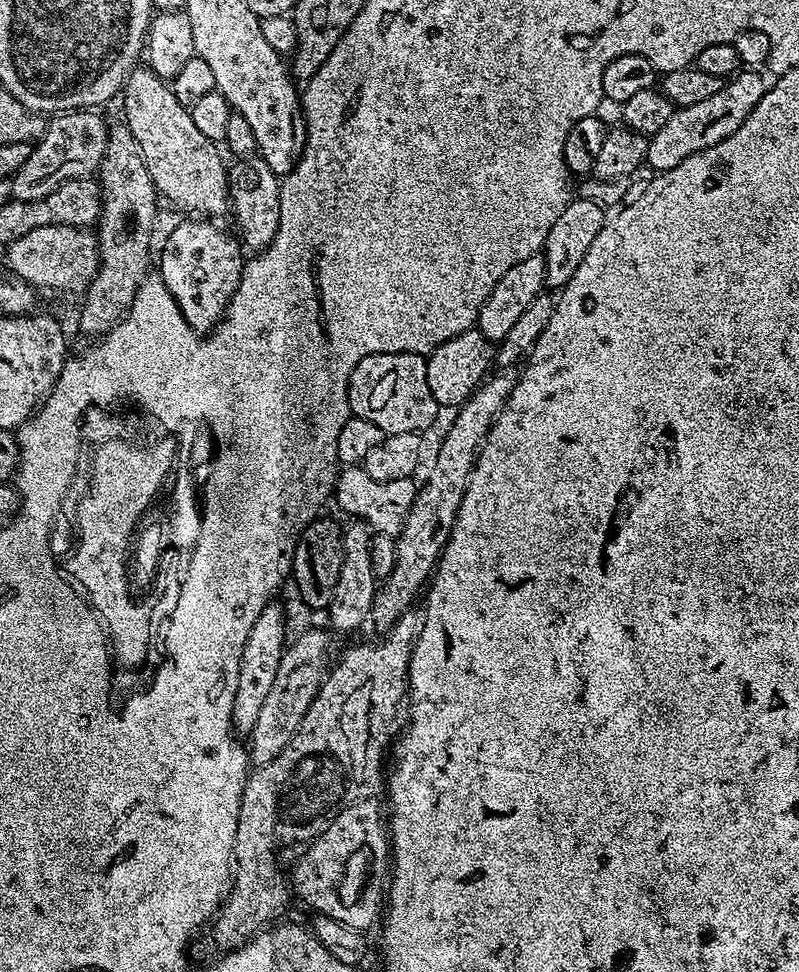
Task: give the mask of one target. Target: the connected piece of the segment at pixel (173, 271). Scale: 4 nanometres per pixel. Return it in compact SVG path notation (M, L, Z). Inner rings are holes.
M208 218L184 219L188 220L174 225L172 233L164 240L158 278L166 286L166 290L170 290L189 329L202 334L216 326L228 307L228 299L240 281L246 256L243 256L245 253L242 251L241 241L231 231L223 232L216 225L219 223Z

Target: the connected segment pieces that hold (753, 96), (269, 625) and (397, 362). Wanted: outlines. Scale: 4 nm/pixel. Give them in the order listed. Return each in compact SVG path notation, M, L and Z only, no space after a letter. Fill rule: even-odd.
M740 70L735 73L724 85L722 90L718 90L718 94L713 94L711 98L705 98L702 102L694 102L694 106L686 106L685 108L676 108L672 113L670 122L666 122L666 126L662 126L662 130L658 130L654 135L647 137L648 142L648 158L647 167L653 173L659 174L670 170L698 150L706 150L710 146L714 146L718 142L722 142L722 138L728 138L730 134L734 134L734 130L738 130L738 126L742 126L742 122L746 120L750 114L750 110L754 110L754 106L758 106L760 99L764 97L766 91L766 80L759 76L756 70Z
M268 602L254 618L252 629L240 651L240 659L236 662L234 683L230 688L232 694L230 721L237 733L251 732L254 722L258 720L258 710L262 710L262 702L266 700L266 693L270 690L274 674L278 670L280 655L285 647L284 612L274 602Z
M375 352L363 356L348 379L348 410L351 415L374 422L385 434L419 433L436 420L438 405L426 383L427 359L418 352Z

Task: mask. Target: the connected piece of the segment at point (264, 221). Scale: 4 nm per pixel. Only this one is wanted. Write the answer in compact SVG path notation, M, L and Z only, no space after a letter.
M258 154L251 155L244 156L233 164L231 161L227 165L228 199L230 217L236 223L235 231L242 237L243 247L257 252L267 248L272 243L274 234L278 232L281 177L270 170L270 166L266 166L266 162Z

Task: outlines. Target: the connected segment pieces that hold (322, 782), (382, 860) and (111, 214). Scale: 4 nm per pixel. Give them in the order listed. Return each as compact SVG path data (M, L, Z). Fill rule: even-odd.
M343 651L325 673L320 689L316 691L316 697L310 702L306 714L301 716L300 724L289 738L288 745L274 759L259 765L245 779L236 833L230 849L230 883L220 904L222 911L213 929L215 945L228 947L229 944L236 944L236 940L243 939L248 932L253 932L260 921L272 924L277 919L276 915L288 904L290 888L286 883L285 873L284 876L280 873L276 851L283 844L292 844L295 840L307 841L308 824L314 823L327 808L335 809L348 799L352 792L352 768L356 768L356 764L352 764L352 740L348 740L348 732L344 732L344 708L348 708L348 700L352 700L356 684L360 684L360 668L352 668L348 651Z
M372 798L345 803L335 813L337 816L325 826L324 833L307 845L309 848L292 868L292 876L290 872L291 891L295 895L297 892L313 908L313 913L329 916L346 926L361 930L368 930L375 920L377 923L381 919L386 904L386 881L390 876L390 836L386 831L385 817L384 820L380 817L380 808L376 803Z
M119 122L107 129L104 138L104 152L100 156L98 169L98 183L100 186L100 198L102 201L102 219L99 221L98 247L100 249L100 270L98 275L92 279L92 283L86 289L83 297L84 305L80 308L80 328L92 338L103 337L109 328L117 323L118 317L132 304L132 298L139 288L141 277L148 268L148 236L140 232L148 224L148 219L155 214L158 193L154 182L150 178L150 170L146 170L146 162L142 158L142 150L130 134L127 123Z

